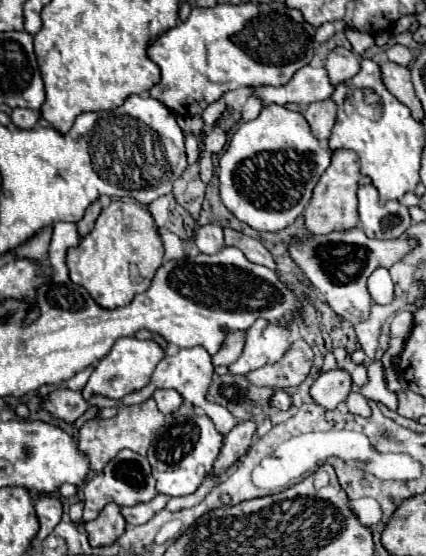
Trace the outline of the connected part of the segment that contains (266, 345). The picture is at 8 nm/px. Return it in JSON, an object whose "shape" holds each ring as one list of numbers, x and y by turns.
{"shape":[[258,319,246,333,242,355,228,365,228,371,232,375,246,375,268,363,276,363,290,347,288,335,290,327,280,327,266,319]]}

